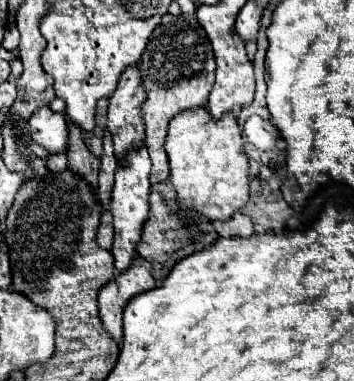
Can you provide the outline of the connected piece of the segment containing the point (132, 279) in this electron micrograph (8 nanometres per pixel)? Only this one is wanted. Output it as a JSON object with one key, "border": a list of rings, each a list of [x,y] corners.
{"border":[[[136,257],[132,265],[106,283],[98,293],[98,311],[104,329],[112,335],[114,341],[122,341],[122,313],[130,297],[150,291],[156,287],[156,281],[150,273],[150,263],[142,257]]]}

